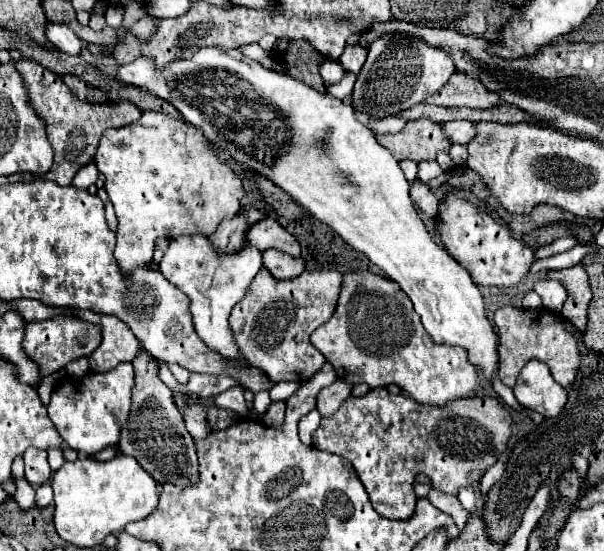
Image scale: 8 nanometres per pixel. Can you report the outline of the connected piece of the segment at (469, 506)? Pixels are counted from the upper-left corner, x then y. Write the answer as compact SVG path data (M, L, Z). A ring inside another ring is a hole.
M463 487L463 489L459 489L461 493L457 495L457 499L461 501L461 505L463 505L463 509L471 515L473 511L475 511L475 493L473 493L473 487Z

